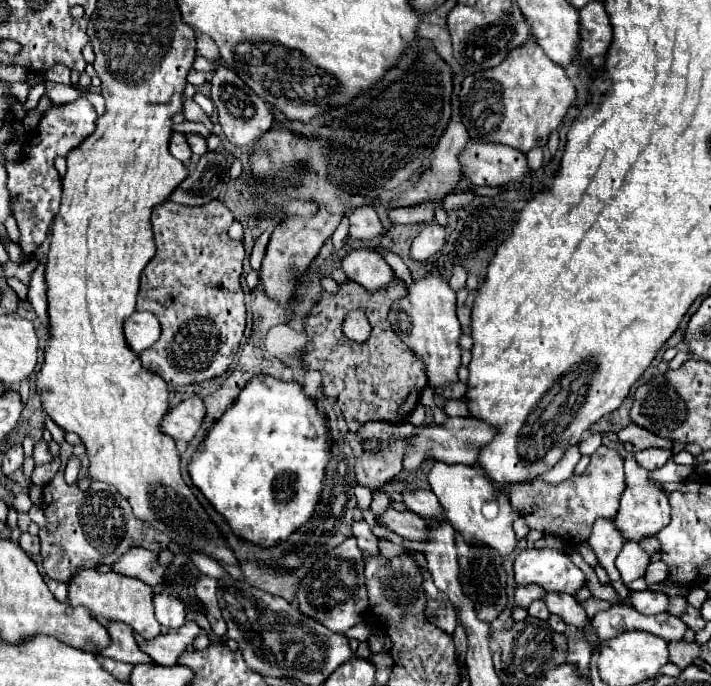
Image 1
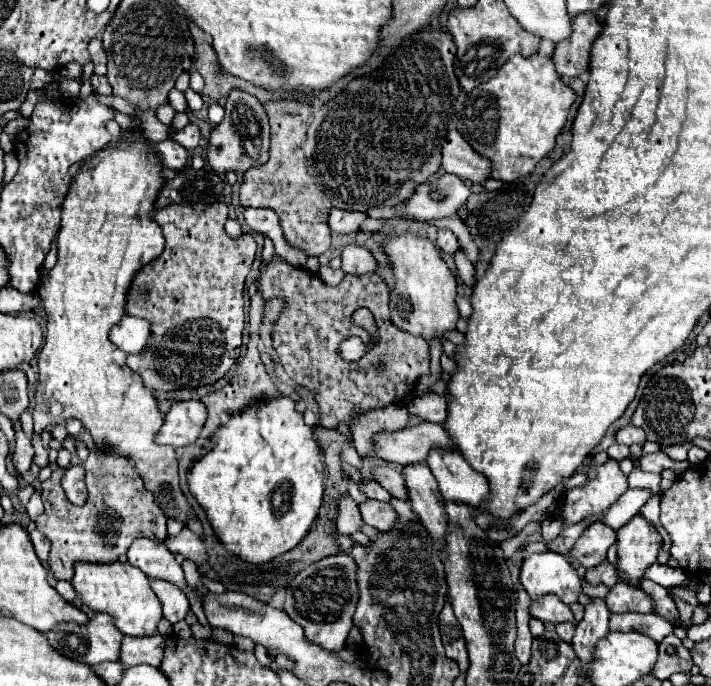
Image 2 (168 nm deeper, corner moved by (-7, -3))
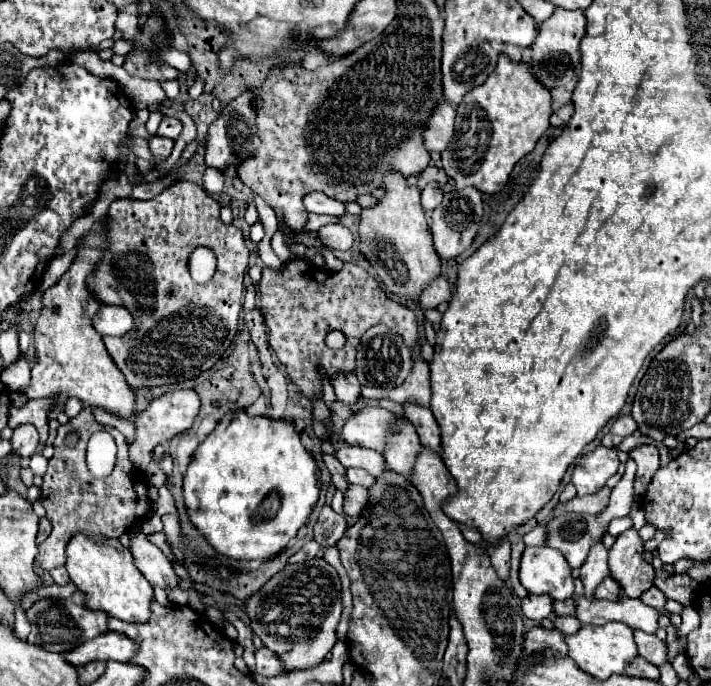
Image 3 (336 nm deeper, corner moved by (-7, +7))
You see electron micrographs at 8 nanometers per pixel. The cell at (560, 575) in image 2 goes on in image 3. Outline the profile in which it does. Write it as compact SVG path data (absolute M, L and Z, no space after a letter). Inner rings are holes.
M527 546L521 558L519 578L529 594L549 594L555 600L573 596L571 566L559 550L549 546Z

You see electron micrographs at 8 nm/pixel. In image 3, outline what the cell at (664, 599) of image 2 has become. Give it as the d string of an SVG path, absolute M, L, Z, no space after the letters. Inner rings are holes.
M657 586L649 588L647 592L643 592L643 594L641 594L641 600L643 600L645 604L657 608L661 614L665 614L665 602L667 602L667 598L665 598L665 594L663 594L661 590L657 590Z

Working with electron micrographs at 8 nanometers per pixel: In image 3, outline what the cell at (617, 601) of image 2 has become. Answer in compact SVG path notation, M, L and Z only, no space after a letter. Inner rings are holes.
M609 576L609 578L605 578L603 582L601 582L601 586L597 588L597 592L595 592L595 596L601 600L609 600L609 602L615 602L615 600L619 600L619 596L621 596L621 586Z

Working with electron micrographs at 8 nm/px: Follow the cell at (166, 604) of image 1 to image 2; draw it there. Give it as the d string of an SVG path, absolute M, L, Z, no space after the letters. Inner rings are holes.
M149 580L149 584L163 604L163 616L171 624L177 624L179 620L183 620L185 614L189 612L189 602L185 594L175 584L165 582L165 580Z

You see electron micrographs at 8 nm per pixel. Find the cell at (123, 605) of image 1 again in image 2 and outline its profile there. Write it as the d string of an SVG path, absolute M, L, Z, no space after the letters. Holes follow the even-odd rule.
M77 562L71 584L93 612L107 612L125 636L151 636L157 632L157 624L163 618L161 604L151 590L147 576L143 576L139 568L121 562Z

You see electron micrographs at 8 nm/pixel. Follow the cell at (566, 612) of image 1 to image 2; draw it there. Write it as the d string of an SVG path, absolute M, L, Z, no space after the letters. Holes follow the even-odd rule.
M543 596L539 600L533 600L529 612L533 618L537 618L541 622L553 622L553 624L573 622L573 614L571 614L569 606L563 604L557 596Z

